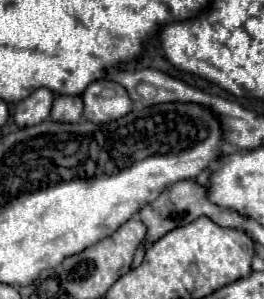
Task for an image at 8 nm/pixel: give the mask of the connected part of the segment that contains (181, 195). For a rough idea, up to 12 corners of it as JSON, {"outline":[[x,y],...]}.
{"outline":[[188,180],[138,212],[146,244],[200,216],[228,228],[246,220]]}

